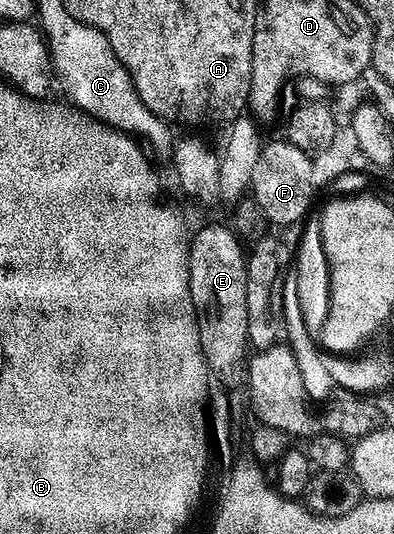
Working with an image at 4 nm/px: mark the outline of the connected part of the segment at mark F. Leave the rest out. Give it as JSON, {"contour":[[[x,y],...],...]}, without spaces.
{"contour":[[[285,138],[262,145],[257,162],[254,163],[249,192],[272,225],[295,224],[310,210],[311,199],[317,194],[311,163],[312,157],[297,150],[297,146],[293,146]]]}

